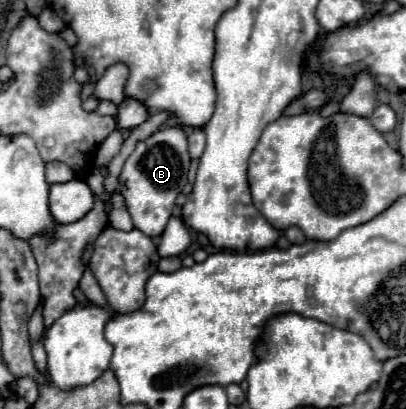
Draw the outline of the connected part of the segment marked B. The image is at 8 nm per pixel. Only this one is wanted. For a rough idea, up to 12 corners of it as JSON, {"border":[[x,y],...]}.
{"border":[[187,132],[137,144],[119,182],[135,228],[161,236],[187,184]]}

